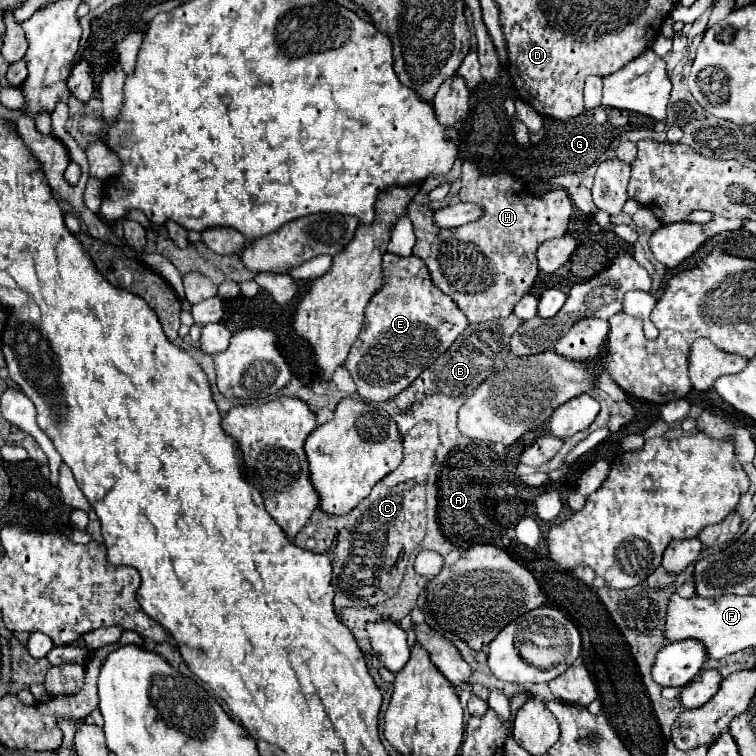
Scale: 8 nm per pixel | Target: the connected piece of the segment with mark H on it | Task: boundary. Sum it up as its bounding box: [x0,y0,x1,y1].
[408,162,572,324]

